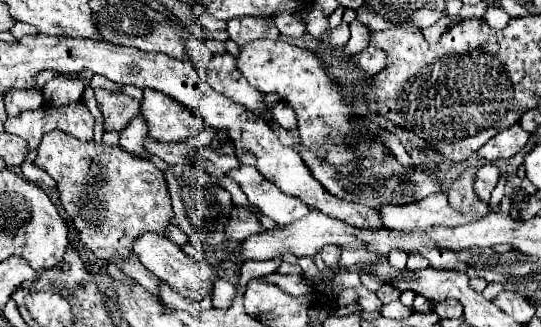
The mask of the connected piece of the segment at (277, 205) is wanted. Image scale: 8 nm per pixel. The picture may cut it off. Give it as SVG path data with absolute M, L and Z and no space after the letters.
M241 164L233 170L229 170L227 176L233 178L241 186L249 204L257 206L259 212L263 212L265 216L275 220L275 224L295 222L309 212L309 208L299 198L281 192L275 184L271 184L263 176L259 176L257 168Z

